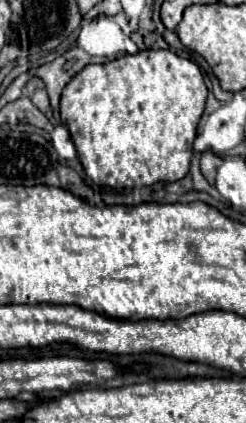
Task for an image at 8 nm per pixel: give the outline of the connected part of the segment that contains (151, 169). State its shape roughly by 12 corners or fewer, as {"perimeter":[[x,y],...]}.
{"perimeter":[[145,49],[61,93],[95,185],[189,173],[207,87]]}

